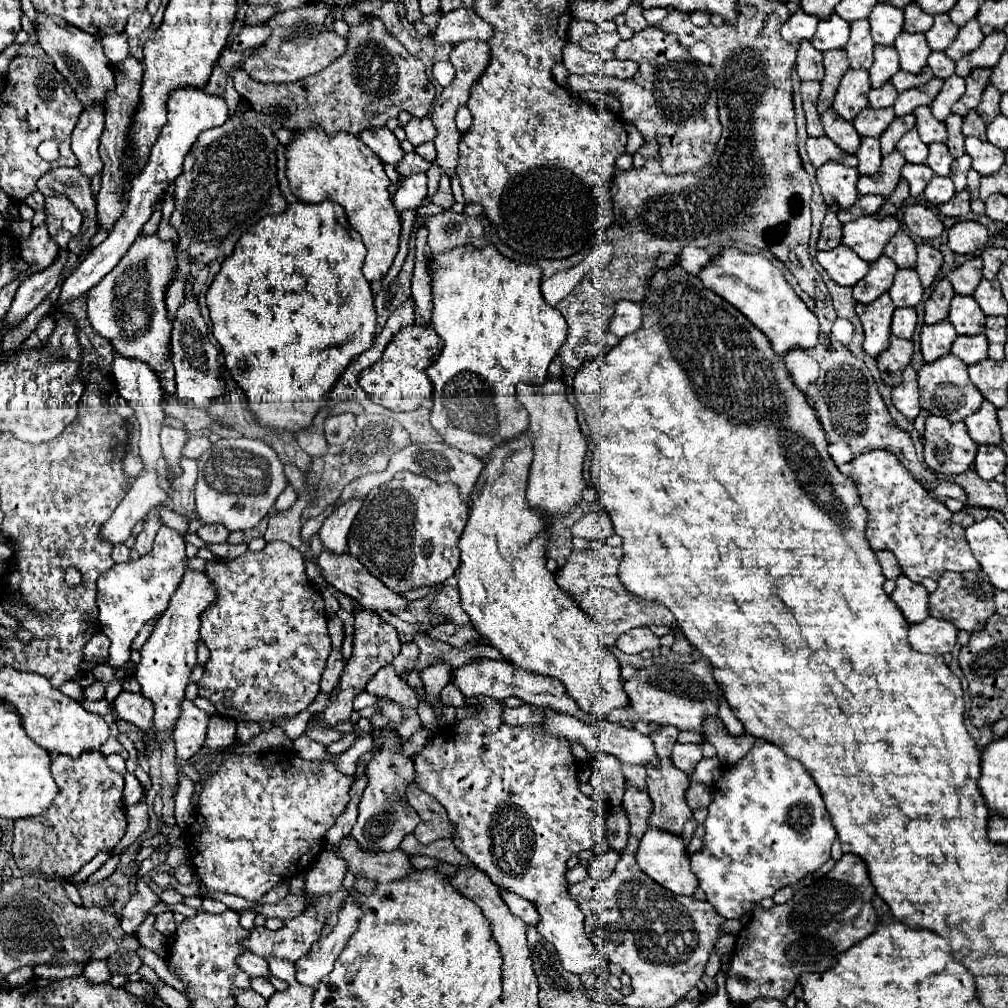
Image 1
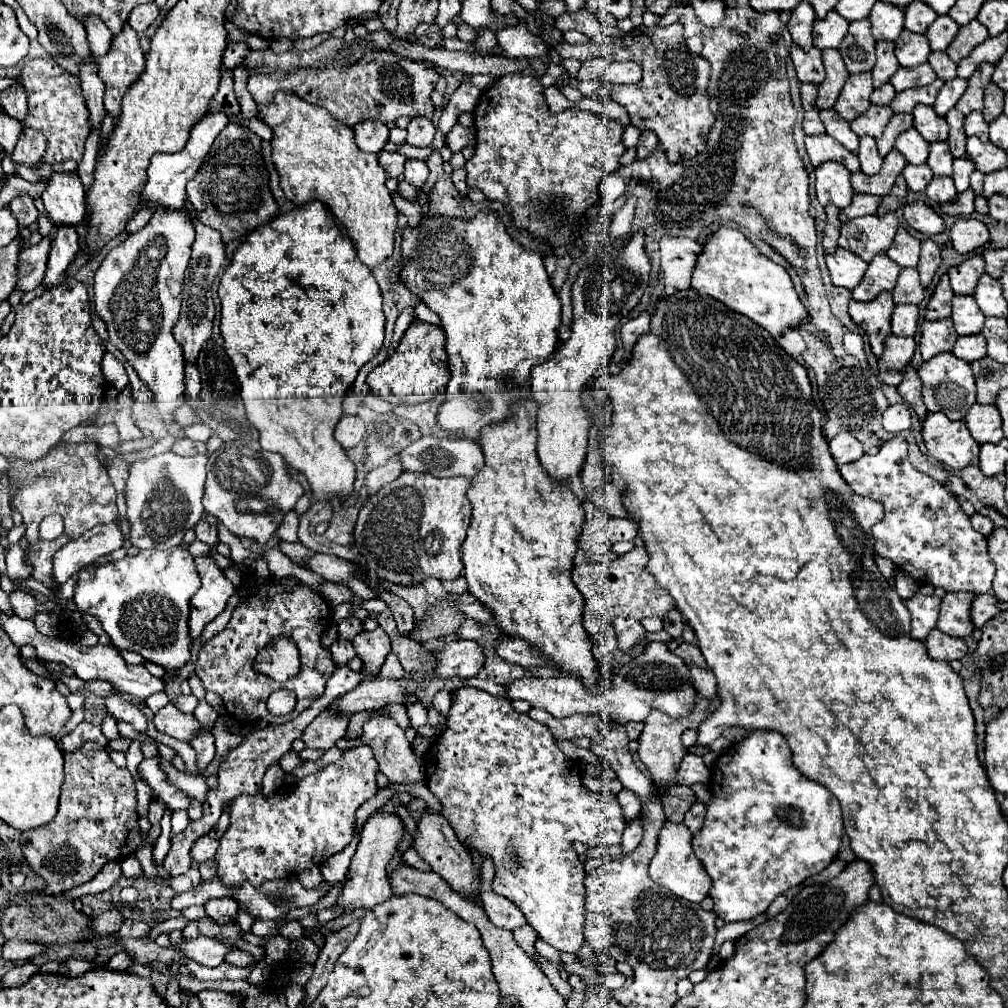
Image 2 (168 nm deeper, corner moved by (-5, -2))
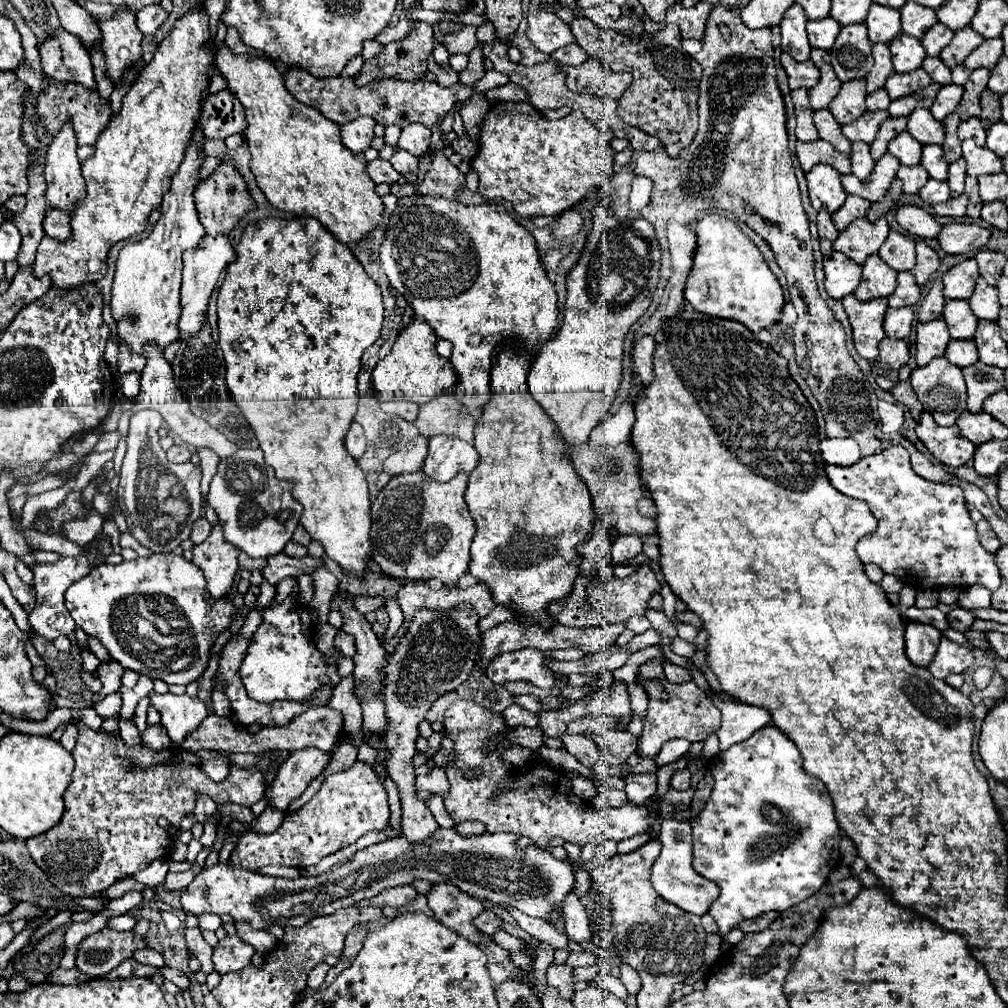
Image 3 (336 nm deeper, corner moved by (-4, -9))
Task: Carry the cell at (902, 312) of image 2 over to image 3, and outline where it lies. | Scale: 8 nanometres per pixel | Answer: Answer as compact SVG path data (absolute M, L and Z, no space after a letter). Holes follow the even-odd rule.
M912 307L904 309L888 309L884 317L884 331L890 339L906 339L912 333L912 319L914 311Z

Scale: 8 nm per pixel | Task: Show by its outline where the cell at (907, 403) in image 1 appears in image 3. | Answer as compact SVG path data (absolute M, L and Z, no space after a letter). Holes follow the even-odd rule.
M904 365L904 367L900 369L900 383L898 383L890 393L894 395L894 399L896 399L898 403L902 403L902 405L906 405L906 407L910 409L914 421L920 419L922 405L920 405L914 389L912 389L912 385L910 385L910 367L908 367L908 365Z

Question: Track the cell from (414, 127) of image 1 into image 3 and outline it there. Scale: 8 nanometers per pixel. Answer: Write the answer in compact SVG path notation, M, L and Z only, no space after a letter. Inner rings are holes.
M412 123L408 127L402 129L402 135L400 135L400 149L416 155L416 157L422 157L428 147L430 147L430 137L432 137L432 131L420 123Z

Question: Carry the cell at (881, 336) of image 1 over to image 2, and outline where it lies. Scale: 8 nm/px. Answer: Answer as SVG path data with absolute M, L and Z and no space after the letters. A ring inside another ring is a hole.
M881 292L871 302L849 302L849 316L855 324L859 324L865 334L869 336L871 352L879 358L883 354L883 342L891 334L891 312L895 308L895 302L891 298L891 292Z

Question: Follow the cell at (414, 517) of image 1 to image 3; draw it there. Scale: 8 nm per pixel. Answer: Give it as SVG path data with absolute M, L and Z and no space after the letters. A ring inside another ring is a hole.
M420 471L390 479L390 483L378 493L370 511L370 517L372 517L370 557L380 565L384 575L392 579L406 579L406 581L438 579L446 587L456 587L456 583L460 581L460 577L466 573L470 565L470 543L474 537L474 523L464 503L466 483L468 483L466 473L458 473L448 483L436 483Z

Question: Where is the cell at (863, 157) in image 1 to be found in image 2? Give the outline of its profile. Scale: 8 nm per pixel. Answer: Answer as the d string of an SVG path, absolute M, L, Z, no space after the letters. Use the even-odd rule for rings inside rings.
M861 136L859 138L859 152L857 152L857 156L859 156L859 162L861 162L861 172L863 174L877 174L879 172L883 158L877 152L875 138Z

